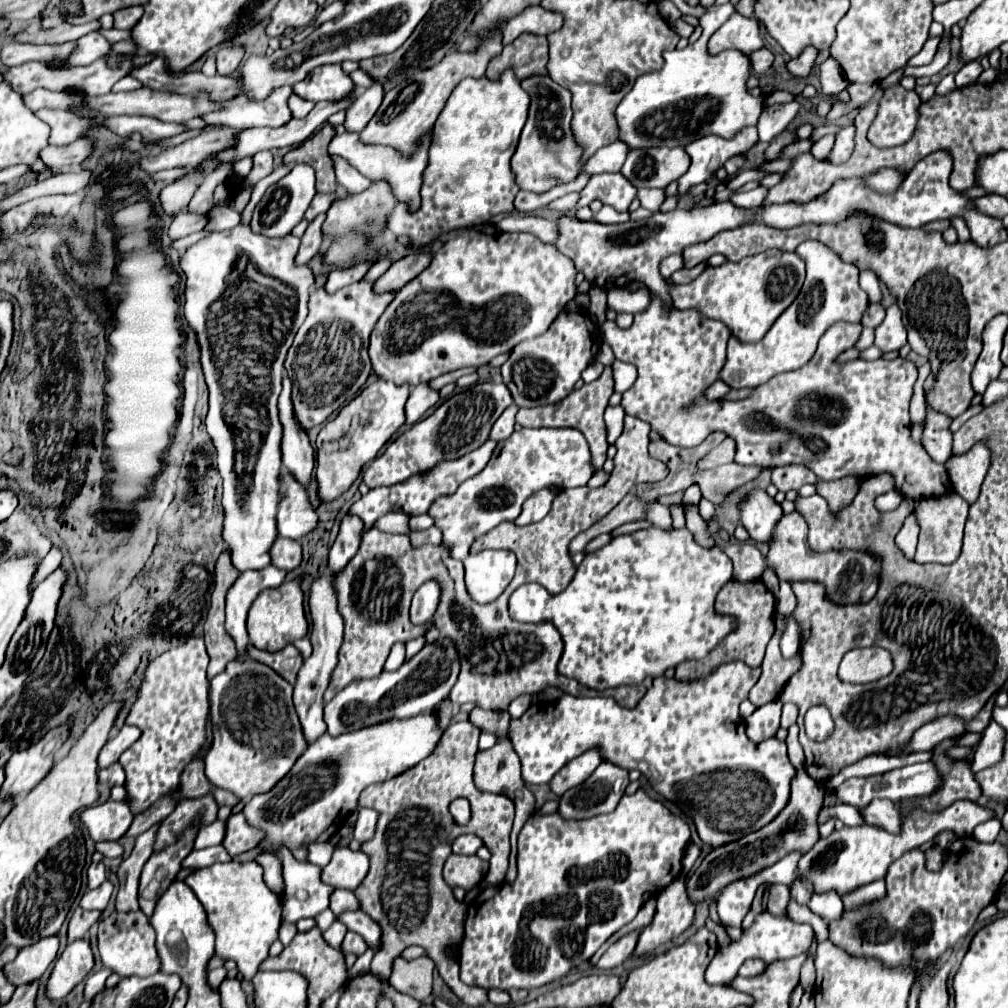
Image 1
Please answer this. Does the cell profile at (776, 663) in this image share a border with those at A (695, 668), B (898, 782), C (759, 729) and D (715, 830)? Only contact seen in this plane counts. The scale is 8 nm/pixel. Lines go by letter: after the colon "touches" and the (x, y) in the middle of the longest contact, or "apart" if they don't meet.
A: touches (769, 641)
B: apart
C: touches (767, 701)
D: touches (755, 683)

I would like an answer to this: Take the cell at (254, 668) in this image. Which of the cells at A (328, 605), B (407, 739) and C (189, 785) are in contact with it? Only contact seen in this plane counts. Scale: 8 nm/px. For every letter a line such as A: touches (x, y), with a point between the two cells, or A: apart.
A: touches (297, 717)
B: touches (279, 779)
C: touches (205, 775)

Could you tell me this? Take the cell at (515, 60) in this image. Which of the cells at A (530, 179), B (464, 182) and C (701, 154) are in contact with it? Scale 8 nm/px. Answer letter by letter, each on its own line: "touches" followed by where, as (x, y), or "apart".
A: touches (533, 74)
B: touches (502, 74)
C: apart

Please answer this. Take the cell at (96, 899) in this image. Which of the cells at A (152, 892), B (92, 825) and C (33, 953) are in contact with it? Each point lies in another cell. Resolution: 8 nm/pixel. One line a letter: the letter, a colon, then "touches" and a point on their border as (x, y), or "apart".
A: apart
B: apart
C: apart

